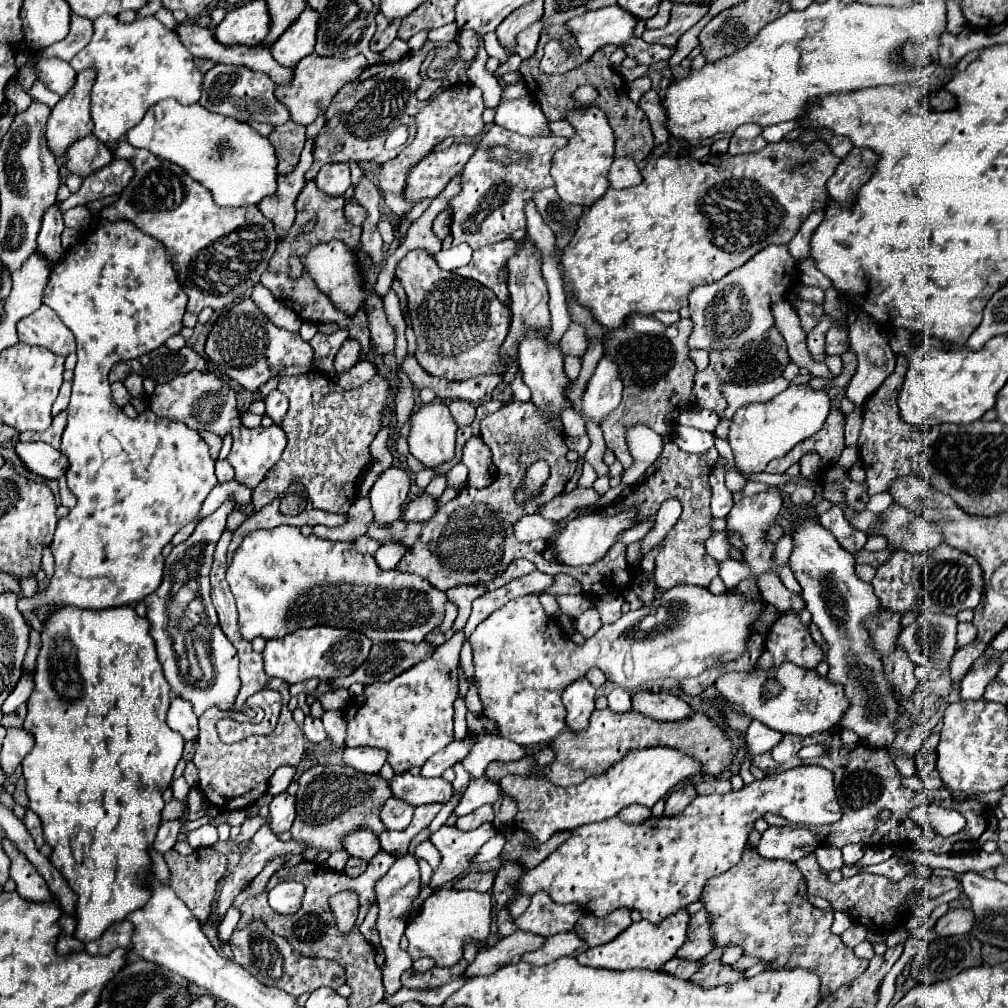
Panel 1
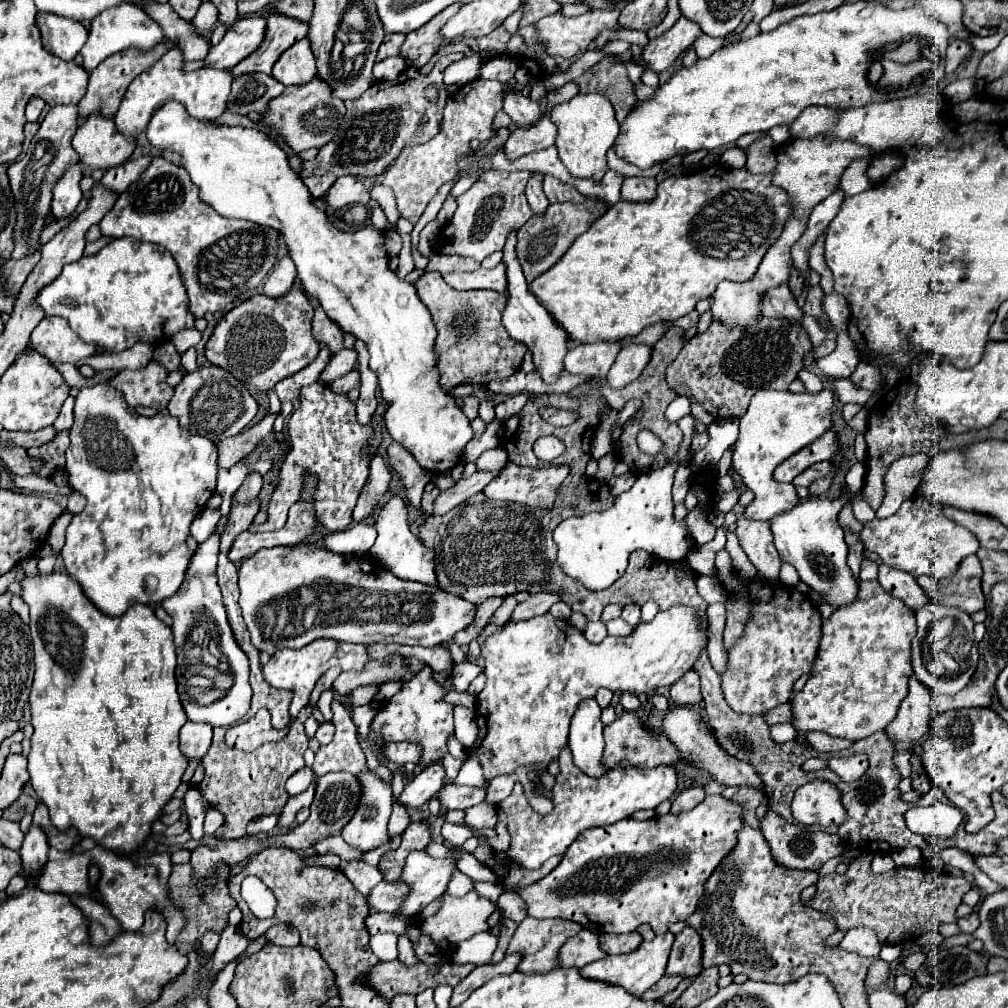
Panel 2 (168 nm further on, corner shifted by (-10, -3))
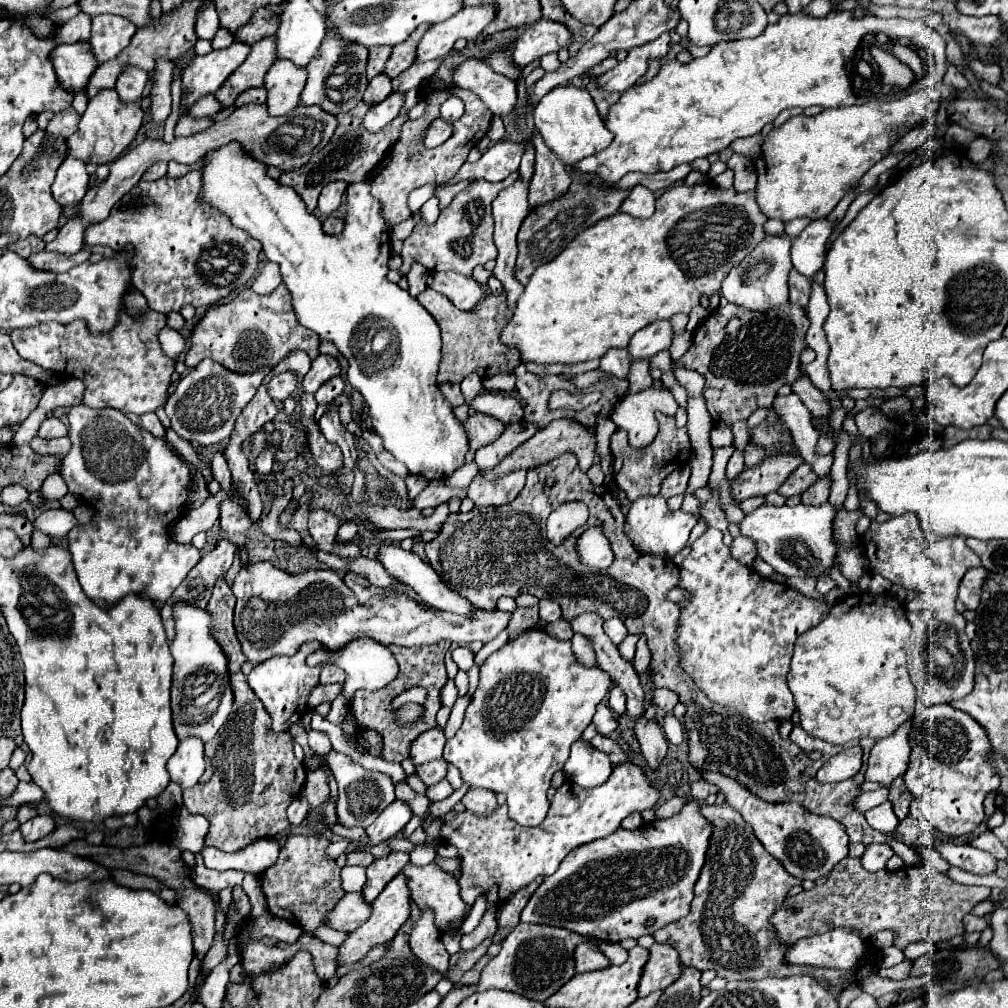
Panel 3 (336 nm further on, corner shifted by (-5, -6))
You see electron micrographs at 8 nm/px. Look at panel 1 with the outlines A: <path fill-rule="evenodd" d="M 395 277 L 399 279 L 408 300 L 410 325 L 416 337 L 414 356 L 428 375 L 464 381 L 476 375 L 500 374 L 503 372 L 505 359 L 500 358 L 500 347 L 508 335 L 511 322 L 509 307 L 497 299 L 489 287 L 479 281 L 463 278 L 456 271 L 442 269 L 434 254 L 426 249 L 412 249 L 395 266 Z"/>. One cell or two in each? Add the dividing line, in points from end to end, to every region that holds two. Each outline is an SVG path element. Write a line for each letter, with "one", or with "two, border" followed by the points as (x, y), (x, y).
A: one

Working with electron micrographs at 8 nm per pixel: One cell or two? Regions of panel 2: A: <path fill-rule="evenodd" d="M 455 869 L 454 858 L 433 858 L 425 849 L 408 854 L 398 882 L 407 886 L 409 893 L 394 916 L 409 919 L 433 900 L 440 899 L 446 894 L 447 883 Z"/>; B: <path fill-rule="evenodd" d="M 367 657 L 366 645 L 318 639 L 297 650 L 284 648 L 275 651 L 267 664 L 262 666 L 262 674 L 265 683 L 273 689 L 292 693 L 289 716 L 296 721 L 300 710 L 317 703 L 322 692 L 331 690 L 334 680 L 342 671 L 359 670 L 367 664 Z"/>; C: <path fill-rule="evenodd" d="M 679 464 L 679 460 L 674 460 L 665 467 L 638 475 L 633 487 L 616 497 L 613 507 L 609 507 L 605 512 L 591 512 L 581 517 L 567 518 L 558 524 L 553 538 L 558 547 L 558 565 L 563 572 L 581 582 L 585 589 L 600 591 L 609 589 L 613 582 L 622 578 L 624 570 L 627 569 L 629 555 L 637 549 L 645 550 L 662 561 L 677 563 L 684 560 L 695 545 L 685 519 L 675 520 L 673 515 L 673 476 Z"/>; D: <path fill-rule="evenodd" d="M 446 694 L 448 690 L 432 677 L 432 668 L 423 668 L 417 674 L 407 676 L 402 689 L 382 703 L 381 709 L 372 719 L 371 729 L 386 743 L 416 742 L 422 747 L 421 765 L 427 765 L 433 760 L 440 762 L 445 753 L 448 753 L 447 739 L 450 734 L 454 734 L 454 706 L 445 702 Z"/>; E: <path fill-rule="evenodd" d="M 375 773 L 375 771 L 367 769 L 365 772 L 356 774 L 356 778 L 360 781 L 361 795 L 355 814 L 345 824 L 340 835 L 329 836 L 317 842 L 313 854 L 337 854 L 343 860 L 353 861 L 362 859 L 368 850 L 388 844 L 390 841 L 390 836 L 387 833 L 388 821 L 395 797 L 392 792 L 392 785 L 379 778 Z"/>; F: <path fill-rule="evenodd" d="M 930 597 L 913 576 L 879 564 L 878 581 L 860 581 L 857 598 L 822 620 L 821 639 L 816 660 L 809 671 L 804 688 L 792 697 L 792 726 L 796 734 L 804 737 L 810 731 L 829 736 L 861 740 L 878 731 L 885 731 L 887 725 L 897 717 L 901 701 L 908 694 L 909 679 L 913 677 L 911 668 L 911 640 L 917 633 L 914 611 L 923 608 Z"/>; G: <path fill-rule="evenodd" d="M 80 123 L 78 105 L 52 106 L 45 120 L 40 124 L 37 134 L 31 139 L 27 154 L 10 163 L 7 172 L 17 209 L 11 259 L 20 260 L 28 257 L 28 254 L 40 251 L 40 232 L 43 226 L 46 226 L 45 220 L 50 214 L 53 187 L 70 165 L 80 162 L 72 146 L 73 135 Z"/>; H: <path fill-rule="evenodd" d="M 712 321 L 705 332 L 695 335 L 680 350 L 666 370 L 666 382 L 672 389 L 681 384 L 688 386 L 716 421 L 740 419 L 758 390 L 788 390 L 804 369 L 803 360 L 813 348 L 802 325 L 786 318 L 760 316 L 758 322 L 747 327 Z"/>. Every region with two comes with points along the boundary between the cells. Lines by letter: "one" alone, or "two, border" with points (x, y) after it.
A: one
B: two, border (342, 670), (337, 666), (331, 666), (318, 678), (309, 694), (310, 704)
C: one
D: one
E: two, border (340, 835), (349, 845), (364, 852)
F: two, border (878, 581), (884, 589), (914, 610)
G: one
H: one

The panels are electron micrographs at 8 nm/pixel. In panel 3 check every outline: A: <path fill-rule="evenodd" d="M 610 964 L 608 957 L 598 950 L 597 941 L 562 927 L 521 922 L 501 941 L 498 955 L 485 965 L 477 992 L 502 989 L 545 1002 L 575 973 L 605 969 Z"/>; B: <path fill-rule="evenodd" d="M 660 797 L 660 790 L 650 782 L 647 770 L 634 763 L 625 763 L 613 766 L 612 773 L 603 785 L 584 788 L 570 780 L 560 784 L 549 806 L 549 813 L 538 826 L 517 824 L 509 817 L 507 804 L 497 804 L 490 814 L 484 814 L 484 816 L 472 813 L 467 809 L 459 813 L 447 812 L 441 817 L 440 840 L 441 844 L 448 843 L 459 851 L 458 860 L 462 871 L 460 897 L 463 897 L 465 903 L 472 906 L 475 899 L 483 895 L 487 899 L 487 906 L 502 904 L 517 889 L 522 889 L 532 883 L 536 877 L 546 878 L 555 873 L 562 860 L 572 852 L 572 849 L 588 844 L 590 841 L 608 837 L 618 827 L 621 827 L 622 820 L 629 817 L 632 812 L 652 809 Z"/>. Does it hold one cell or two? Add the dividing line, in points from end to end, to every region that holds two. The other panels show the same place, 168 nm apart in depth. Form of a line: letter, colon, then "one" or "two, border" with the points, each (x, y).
A: two, border (588, 939), (581, 941), (573, 949), (572, 956), (575, 972)
B: one

